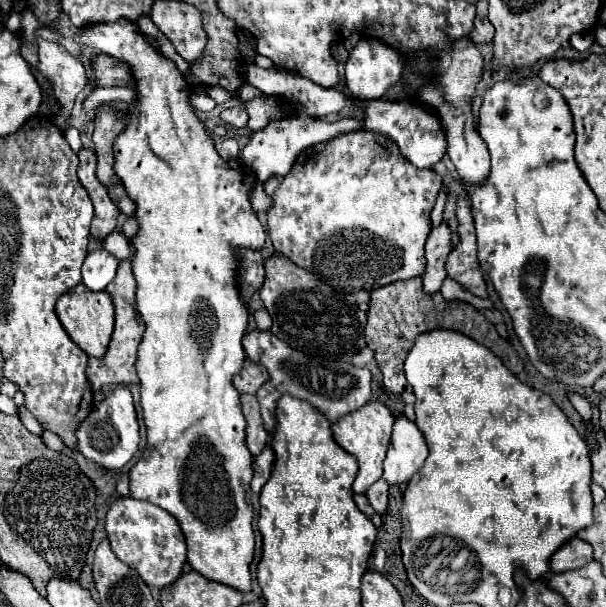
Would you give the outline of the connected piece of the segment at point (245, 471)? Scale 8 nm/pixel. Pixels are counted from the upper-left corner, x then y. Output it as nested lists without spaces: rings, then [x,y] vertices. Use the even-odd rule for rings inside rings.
[[[117,19],[115,23],[97,23],[91,27],[83,27],[75,33],[75,43],[81,47],[91,47],[101,53],[113,55],[125,63],[129,63],[133,69],[135,77],[135,91],[137,91],[137,107],[129,115],[129,123],[125,131],[115,139],[115,173],[123,181],[129,197],[137,203],[135,217],[139,221],[139,233],[133,237],[133,275],[137,279],[137,311],[141,313],[141,319],[145,321],[147,329],[143,335],[143,341],[139,345],[139,357],[137,357],[137,373],[141,379],[141,407],[143,407],[143,421],[147,427],[147,447],[141,455],[141,459],[131,467],[131,497],[149,501],[157,507],[163,507],[169,511],[181,525],[183,535],[187,539],[187,561],[189,565],[199,571],[203,577],[225,583],[229,587],[235,587],[239,591],[251,591],[251,571],[249,571],[249,561],[253,561],[255,555],[255,535],[253,535],[253,507],[249,501],[249,481],[253,477],[253,457],[249,449],[245,447],[245,417],[241,413],[241,403],[239,403],[239,393],[233,387],[233,375],[241,371],[241,365],[245,361],[245,353],[241,347],[241,339],[245,335],[247,327],[247,307],[241,303],[241,297],[237,295],[237,285],[235,285],[235,269],[237,269],[237,247],[247,247],[247,249],[261,249],[265,243],[265,229],[259,223],[251,203],[249,203],[249,193],[255,185],[255,173],[243,163],[243,161],[223,161],[221,155],[215,151],[215,145],[211,137],[205,133],[203,123],[197,119],[193,107],[189,105],[189,91],[185,91],[187,83],[181,75],[181,71],[175,67],[173,61],[163,57],[157,49],[151,49],[149,43],[143,41],[143,33],[139,27],[129,21],[129,19]]]

